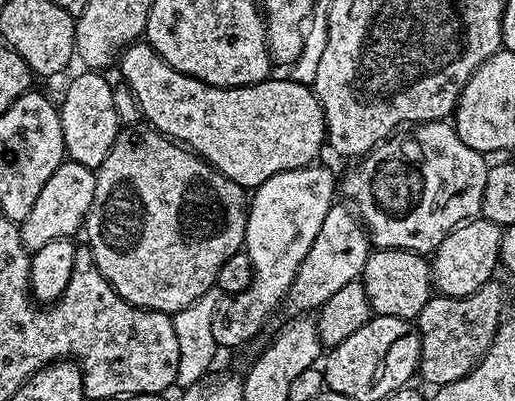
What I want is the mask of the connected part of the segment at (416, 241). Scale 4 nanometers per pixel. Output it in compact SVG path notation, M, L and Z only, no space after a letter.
M448 121L423 122L414 130L417 130L414 134L398 132L386 138L372 152L350 165L353 167L346 172L342 182L340 179L339 190L350 198L348 201L361 219L374 247L383 250L416 250L425 256L436 250L456 226L464 226L470 218L480 215L483 184L487 184L489 166L486 155L463 144L456 129Z

